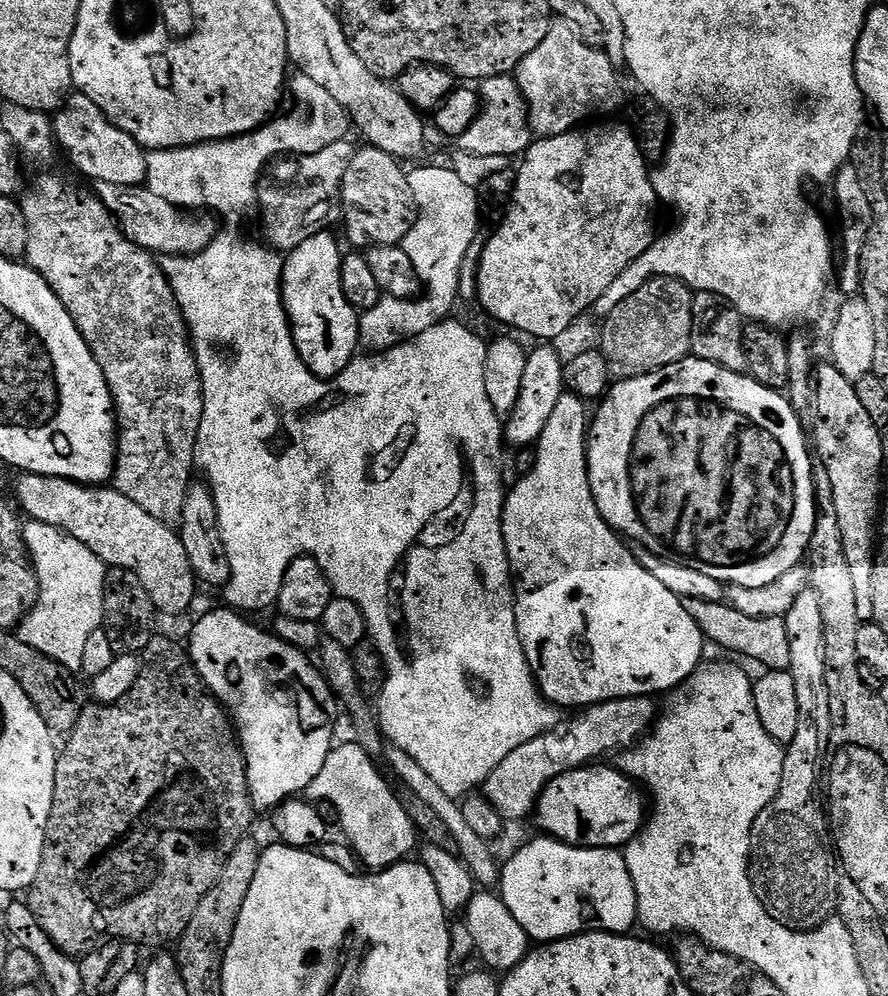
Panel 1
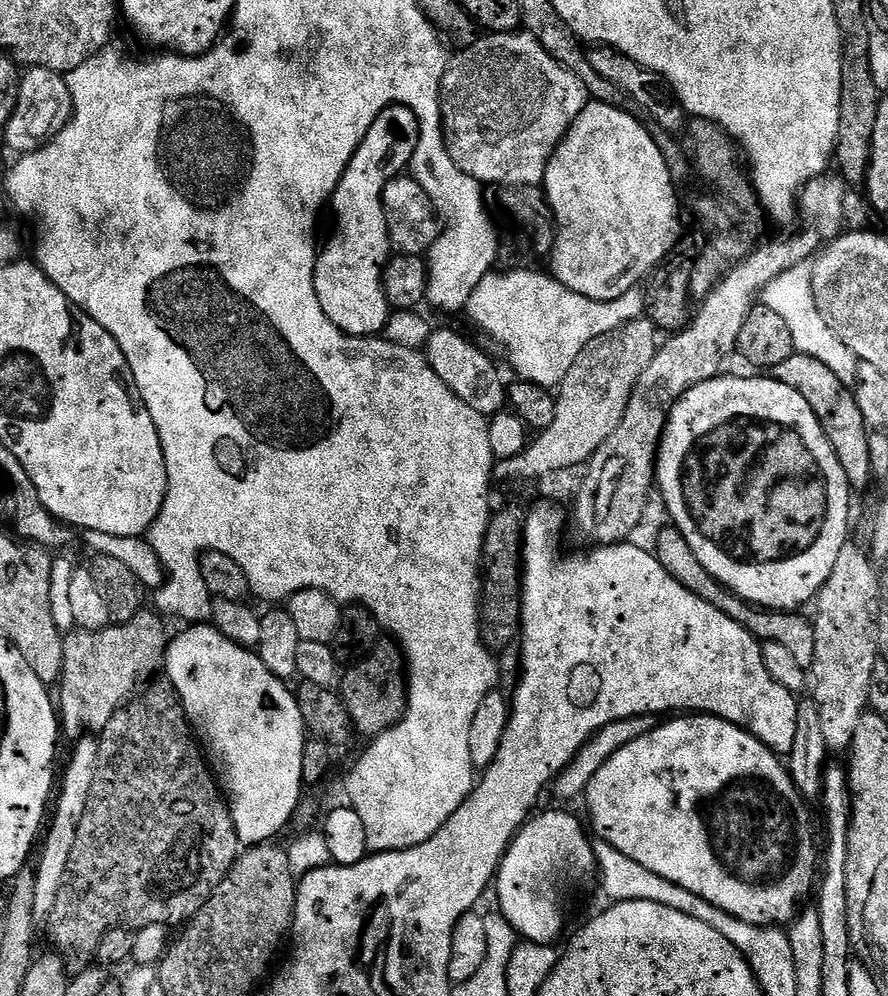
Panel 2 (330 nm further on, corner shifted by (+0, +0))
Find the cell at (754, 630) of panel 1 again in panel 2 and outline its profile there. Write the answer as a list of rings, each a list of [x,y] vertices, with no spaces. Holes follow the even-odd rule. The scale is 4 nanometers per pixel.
[[[674,526],[667,527],[656,536],[654,555],[662,566],[662,570],[666,570],[666,574],[670,574],[670,578],[674,578],[674,582],[686,586],[686,590],[690,590],[690,594],[702,598],[702,602],[710,602],[710,606],[714,606],[714,610],[722,610],[722,614],[726,614],[726,618],[734,618],[734,622],[738,622],[738,626],[742,626],[757,640],[764,644],[778,642],[778,646],[783,646],[796,659],[798,666],[802,666],[806,670],[811,669],[815,658],[815,626],[808,616],[807,618],[800,616],[804,614],[796,610],[765,610],[756,607],[755,604],[749,604],[741,596],[734,595],[729,588],[719,584],[709,574],[706,566],[702,566],[702,562],[698,562],[698,554],[694,554],[694,550],[690,550],[690,542],[686,542],[683,534]]]

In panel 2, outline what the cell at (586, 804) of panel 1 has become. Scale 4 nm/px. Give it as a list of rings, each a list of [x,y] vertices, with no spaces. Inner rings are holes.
[[[680,714],[669,720],[672,720],[669,724],[659,723],[642,738],[630,742],[630,746],[622,746],[622,750],[618,750],[618,754],[614,754],[610,762],[606,762],[606,766],[602,766],[602,770],[598,770],[598,774],[594,774],[594,778],[588,783],[586,801],[588,800],[588,812],[592,815],[592,824],[596,827],[595,835],[614,846],[614,850],[626,854],[626,858],[638,862],[638,866],[646,866],[646,870],[658,874],[658,878],[666,878],[666,882],[682,886],[682,890],[696,894],[698,898],[710,902],[710,906],[716,906],[718,910],[742,922],[757,924],[759,928],[791,925],[805,903],[803,900],[808,895],[813,895],[814,885],[818,880],[816,828],[812,825],[809,801],[796,788],[785,761],[771,752],[761,740],[751,736],[745,728],[739,728],[717,716],[703,714]]]

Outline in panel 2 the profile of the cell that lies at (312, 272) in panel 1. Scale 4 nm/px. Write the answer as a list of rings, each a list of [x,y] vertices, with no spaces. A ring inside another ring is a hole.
[[[391,104],[389,108],[382,110],[382,114],[374,118],[374,126],[370,126],[366,138],[362,138],[358,150],[350,158],[330,201],[330,212],[336,215],[336,225],[332,228],[332,237],[325,244],[323,241],[316,257],[314,286],[318,302],[322,302],[322,310],[326,310],[326,318],[330,318],[330,322],[334,322],[334,326],[338,326],[347,336],[376,338],[387,329],[390,309],[384,293],[382,265],[389,255],[390,241],[388,220],[384,217],[384,191],[395,176],[401,175],[409,167],[418,138],[418,118],[409,108]]]

